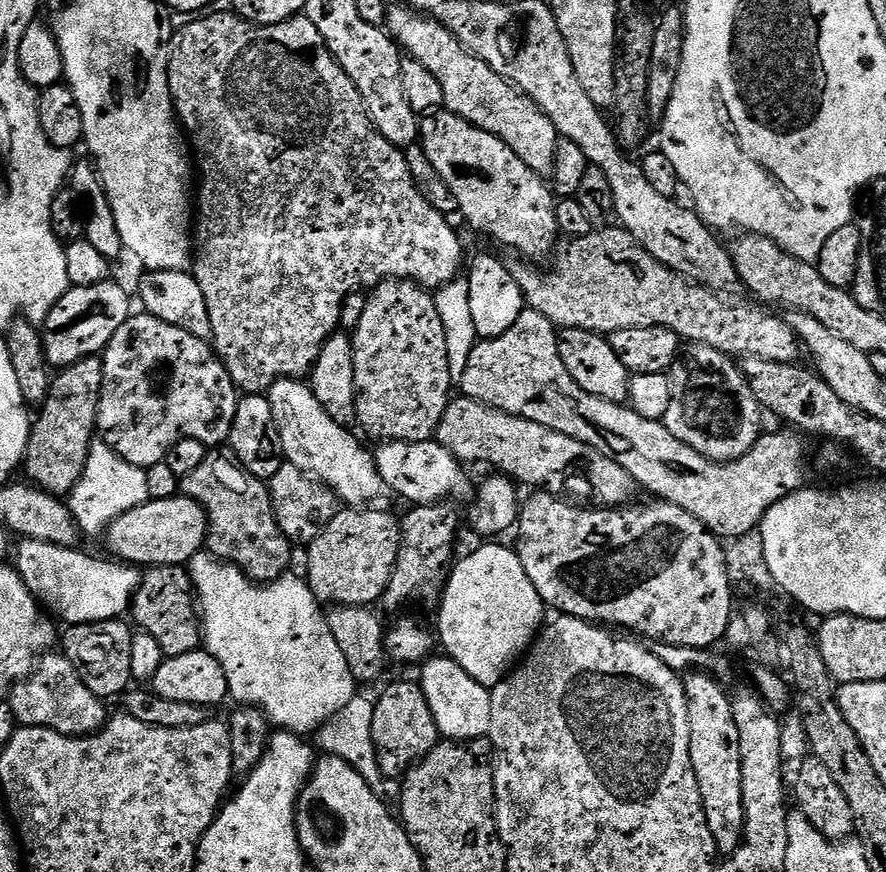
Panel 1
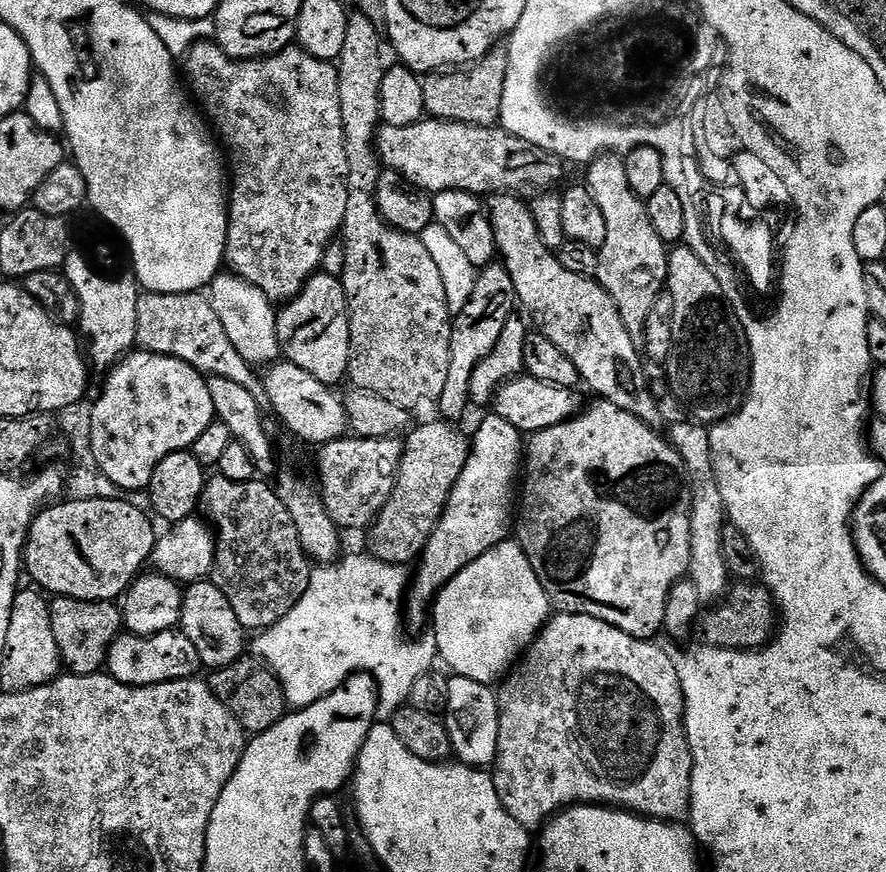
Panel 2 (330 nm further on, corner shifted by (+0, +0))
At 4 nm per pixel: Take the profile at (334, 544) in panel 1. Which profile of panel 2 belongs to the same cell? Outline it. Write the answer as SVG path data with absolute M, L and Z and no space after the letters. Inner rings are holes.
M439 423L424 424L416 429L413 427L407 433L408 441L402 444L396 485L370 528L370 552L378 560L397 566L408 566L421 555L428 539L434 534L436 524L446 510L450 494L466 466L470 451L469 437L464 437L456 429L459 427L451 423Z

